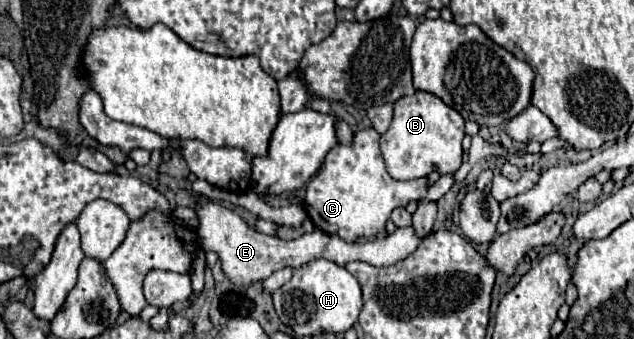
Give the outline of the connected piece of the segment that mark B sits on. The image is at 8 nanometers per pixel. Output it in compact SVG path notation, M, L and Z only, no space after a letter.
M415 92L413 96L399 98L393 110L393 122L389 130L381 136L381 154L387 166L387 172L395 180L415 180L429 176L433 172L433 166L439 170L439 174L455 174L461 166L461 140L465 136L465 120L457 110L451 110L439 96L429 92Z

